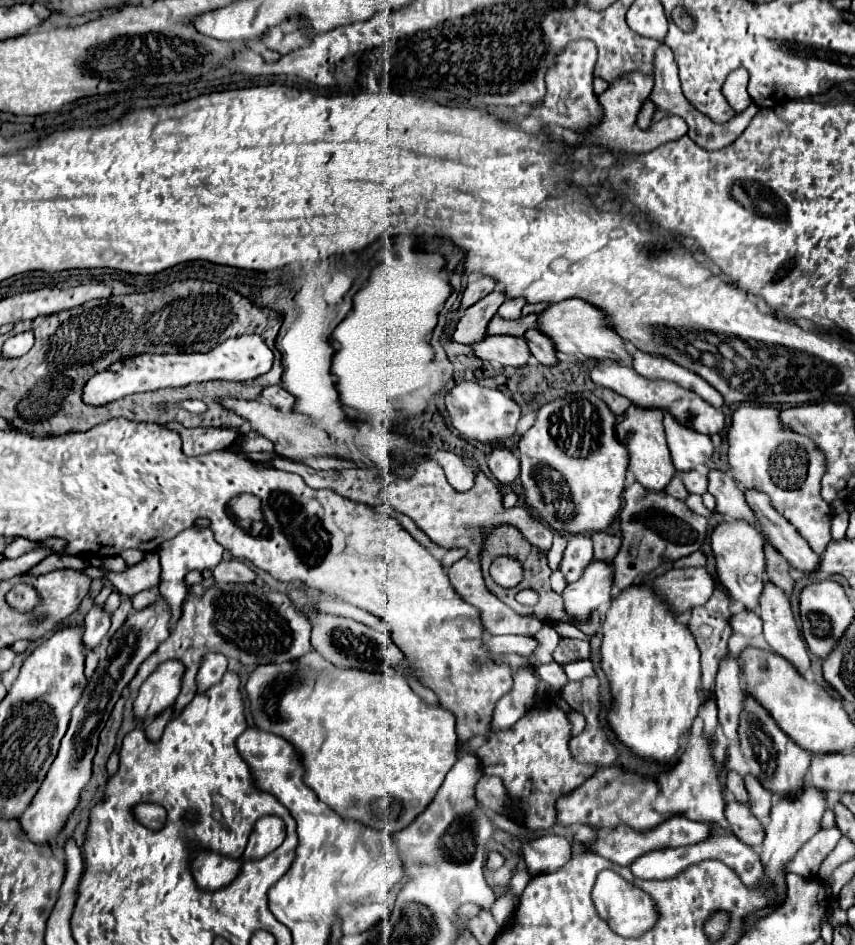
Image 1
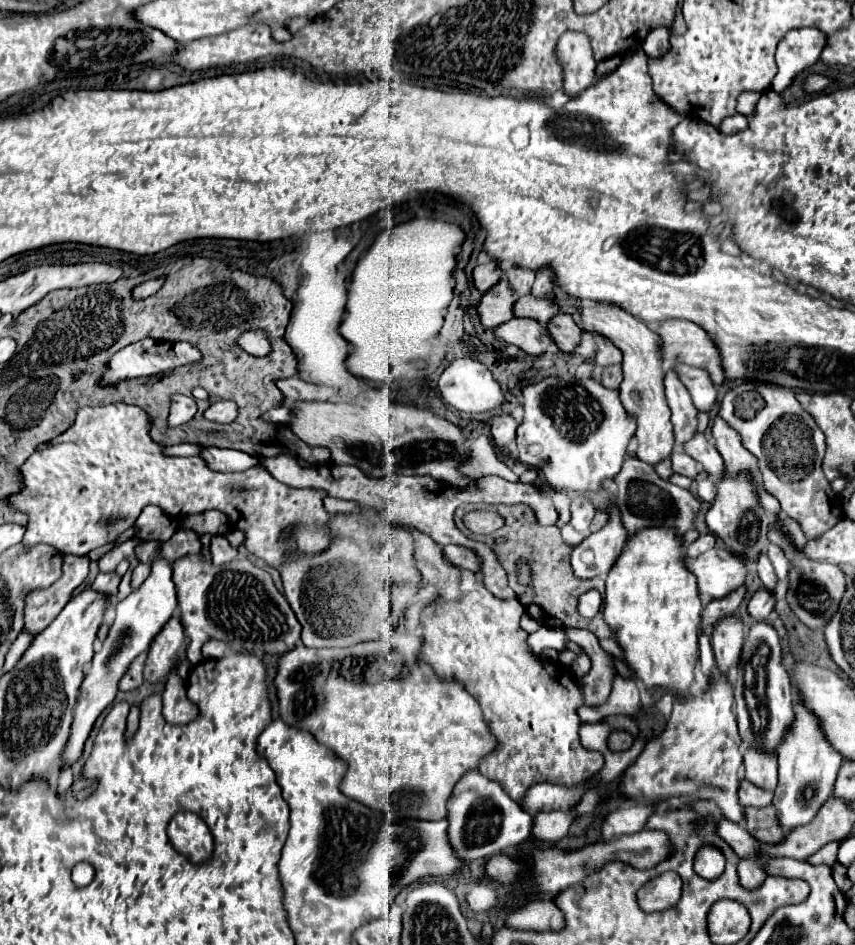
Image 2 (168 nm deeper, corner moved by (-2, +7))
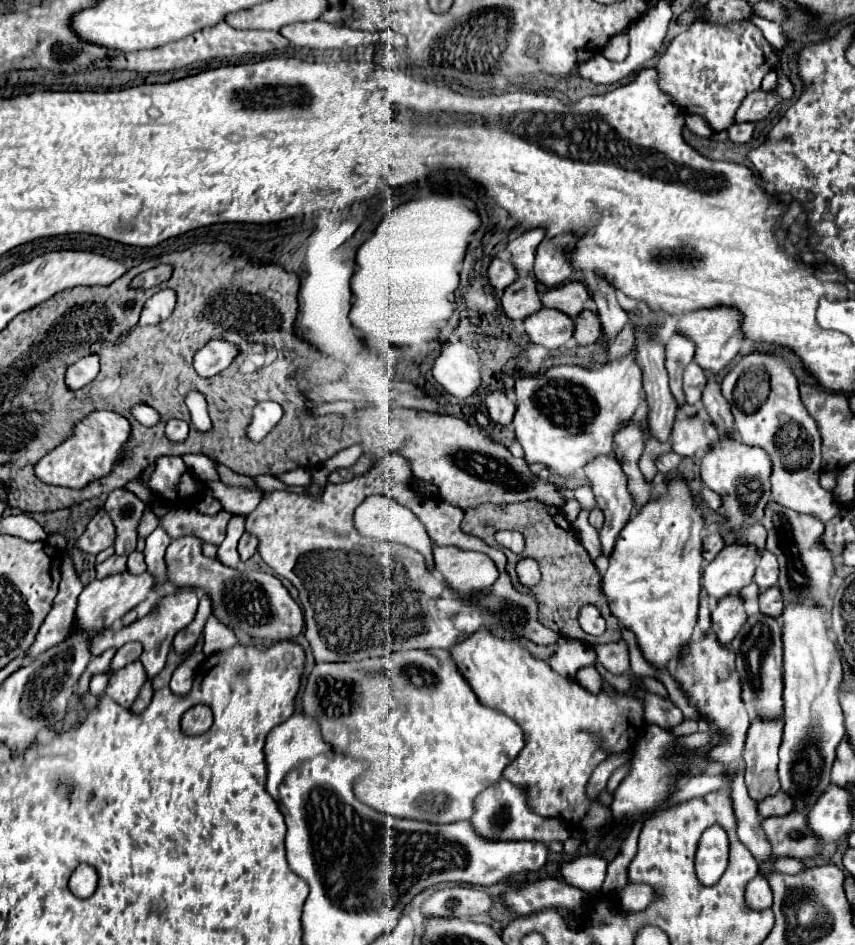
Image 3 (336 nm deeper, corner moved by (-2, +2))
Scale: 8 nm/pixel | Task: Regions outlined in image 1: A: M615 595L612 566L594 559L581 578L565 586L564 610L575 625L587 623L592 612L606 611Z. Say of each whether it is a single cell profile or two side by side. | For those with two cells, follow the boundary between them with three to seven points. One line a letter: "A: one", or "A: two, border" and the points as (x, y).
A: one

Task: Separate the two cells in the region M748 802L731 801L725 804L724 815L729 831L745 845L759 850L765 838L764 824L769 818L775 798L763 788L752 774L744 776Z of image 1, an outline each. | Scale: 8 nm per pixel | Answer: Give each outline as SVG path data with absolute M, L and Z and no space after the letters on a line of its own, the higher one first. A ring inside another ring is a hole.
M750 773L744 776L744 785L748 792L751 814L757 818L758 822L765 824L775 803L774 795L769 792L768 788L763 788L759 780Z
M731 801L725 804L724 815L729 831L745 845L759 850L765 838L764 824L751 814L748 802Z

